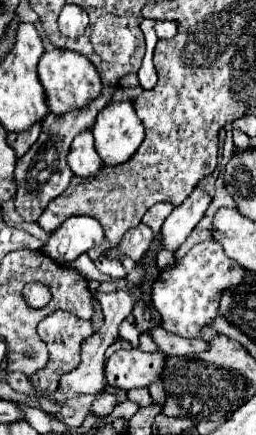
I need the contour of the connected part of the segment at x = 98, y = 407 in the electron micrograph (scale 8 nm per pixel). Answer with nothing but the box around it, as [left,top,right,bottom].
[90,392,118,418]

